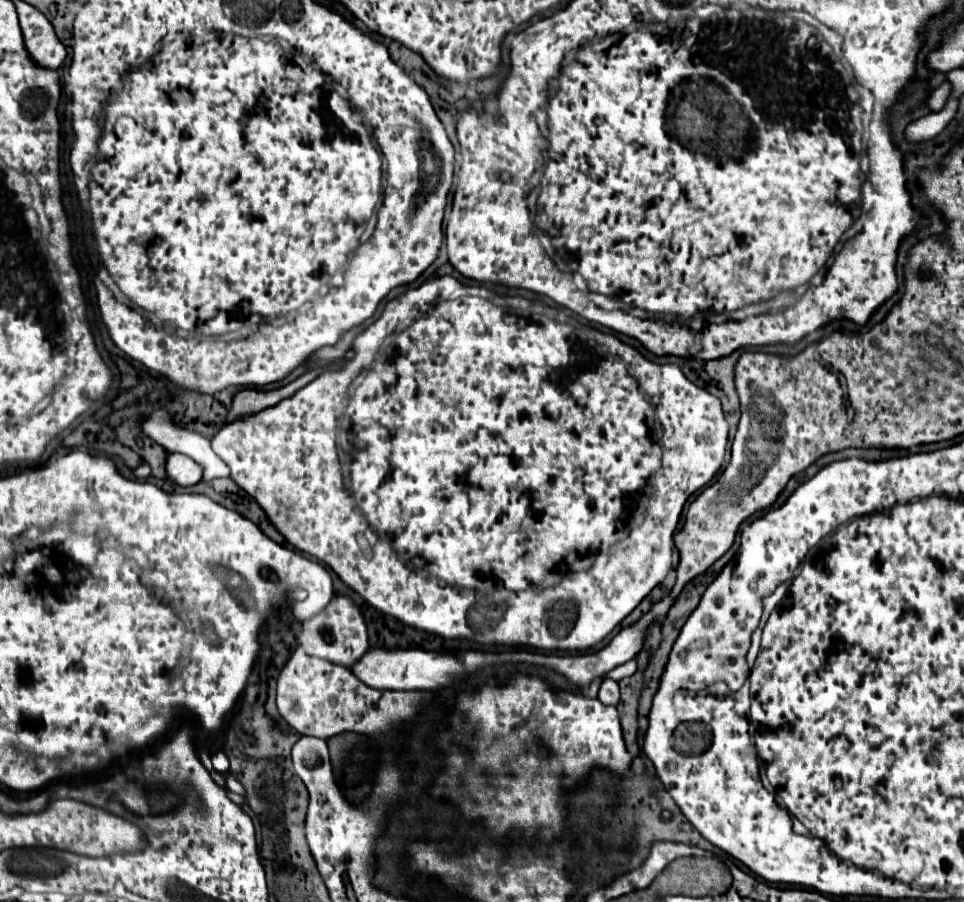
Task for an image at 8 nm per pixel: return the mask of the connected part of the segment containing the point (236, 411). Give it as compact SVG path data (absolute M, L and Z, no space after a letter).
M309 371L309 373L301 375L301 377L297 377L295 381L291 381L289 385L279 387L279 389L273 389L273 391L257 391L257 389L243 389L243 391L239 391L233 397L233 407L229 411L227 421L233 421L233 419L241 417L243 413L257 413L261 409L267 409L267 407L277 405L281 399L291 397L295 393L295 389L301 389L311 379L315 379L317 373L319 371Z

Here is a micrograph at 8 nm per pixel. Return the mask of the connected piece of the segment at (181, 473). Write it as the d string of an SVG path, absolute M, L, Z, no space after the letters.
M169 453L165 459L165 473L181 487L189 487L201 481L201 467L187 455Z

